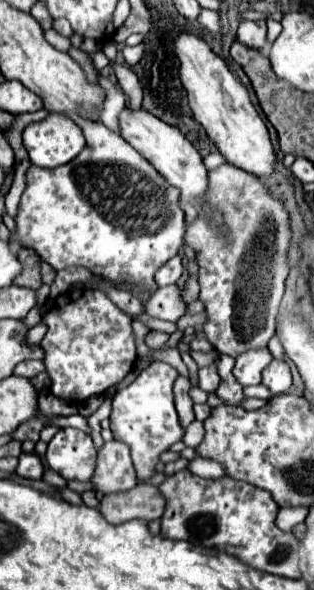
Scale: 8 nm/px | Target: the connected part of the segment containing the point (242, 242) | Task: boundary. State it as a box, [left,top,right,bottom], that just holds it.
[185,163,291,359]

